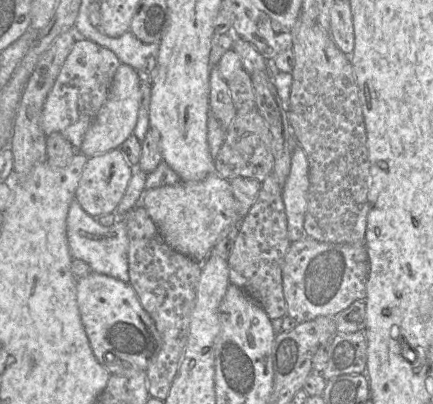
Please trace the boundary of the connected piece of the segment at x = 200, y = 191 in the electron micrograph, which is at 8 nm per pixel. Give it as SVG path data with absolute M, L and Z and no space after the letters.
M216 172L196 182L179 182L173 186L162 186L144 191L141 205L157 225L164 241L175 251L203 263L211 254L222 234L232 226L240 225L238 203L234 198L230 182Z

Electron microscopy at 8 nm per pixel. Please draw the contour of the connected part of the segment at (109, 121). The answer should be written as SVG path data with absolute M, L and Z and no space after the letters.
M126 64L119 65L108 97L86 131L77 152L91 158L120 148L122 143L133 134L140 107L140 83L137 70Z

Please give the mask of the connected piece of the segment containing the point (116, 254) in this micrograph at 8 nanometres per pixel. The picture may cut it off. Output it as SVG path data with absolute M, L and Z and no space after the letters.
M74 199L70 204L66 223L68 246L73 259L86 262L92 272L129 282L129 239L123 219L118 219L112 226L105 227L98 222L98 219L87 214Z

